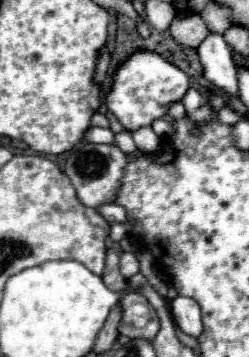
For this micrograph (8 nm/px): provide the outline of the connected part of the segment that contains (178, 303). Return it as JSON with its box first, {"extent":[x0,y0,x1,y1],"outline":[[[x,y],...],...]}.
{"extent":[170,295,204,337],"outline":[[[178,295],[170,303],[170,309],[172,309],[172,317],[174,317],[176,325],[182,329],[182,333],[186,333],[190,337],[202,335],[204,323],[202,323],[202,315],[200,315],[200,305],[194,299]]]}

